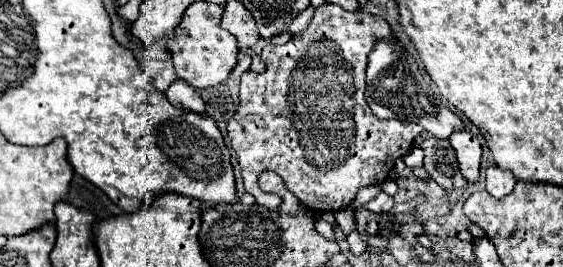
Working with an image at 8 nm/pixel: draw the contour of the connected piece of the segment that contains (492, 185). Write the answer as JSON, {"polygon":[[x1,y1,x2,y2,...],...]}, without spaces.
{"polygon":[[490,166,486,170,486,192,494,198,502,198,512,192,516,180,510,170,500,170,498,166]]}

